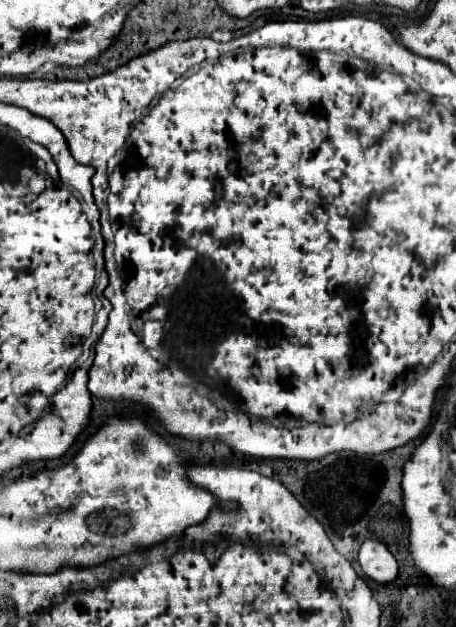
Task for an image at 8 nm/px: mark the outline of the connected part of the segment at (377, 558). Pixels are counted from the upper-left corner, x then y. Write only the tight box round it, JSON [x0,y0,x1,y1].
[361,539,397,583]

